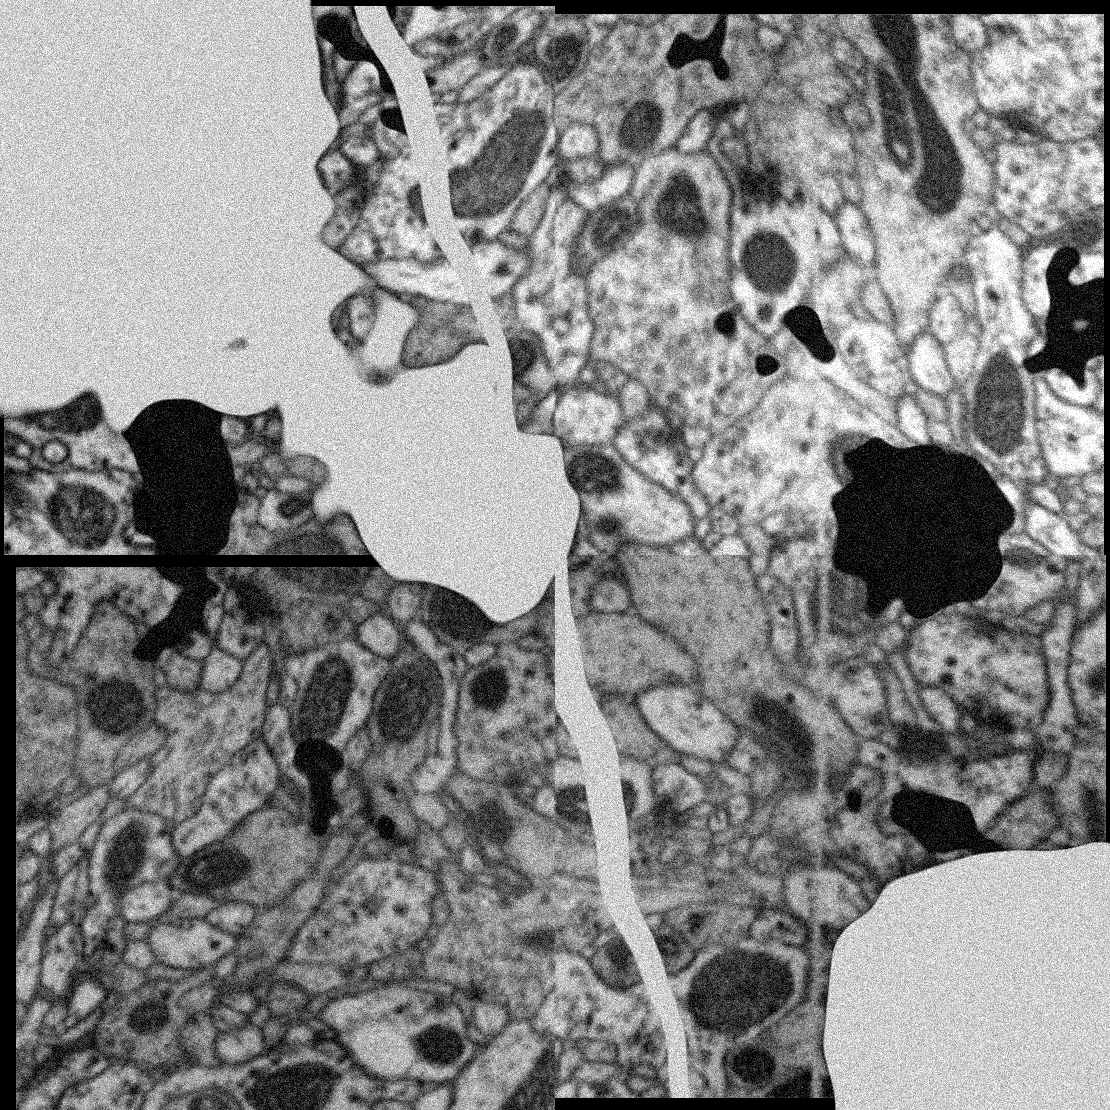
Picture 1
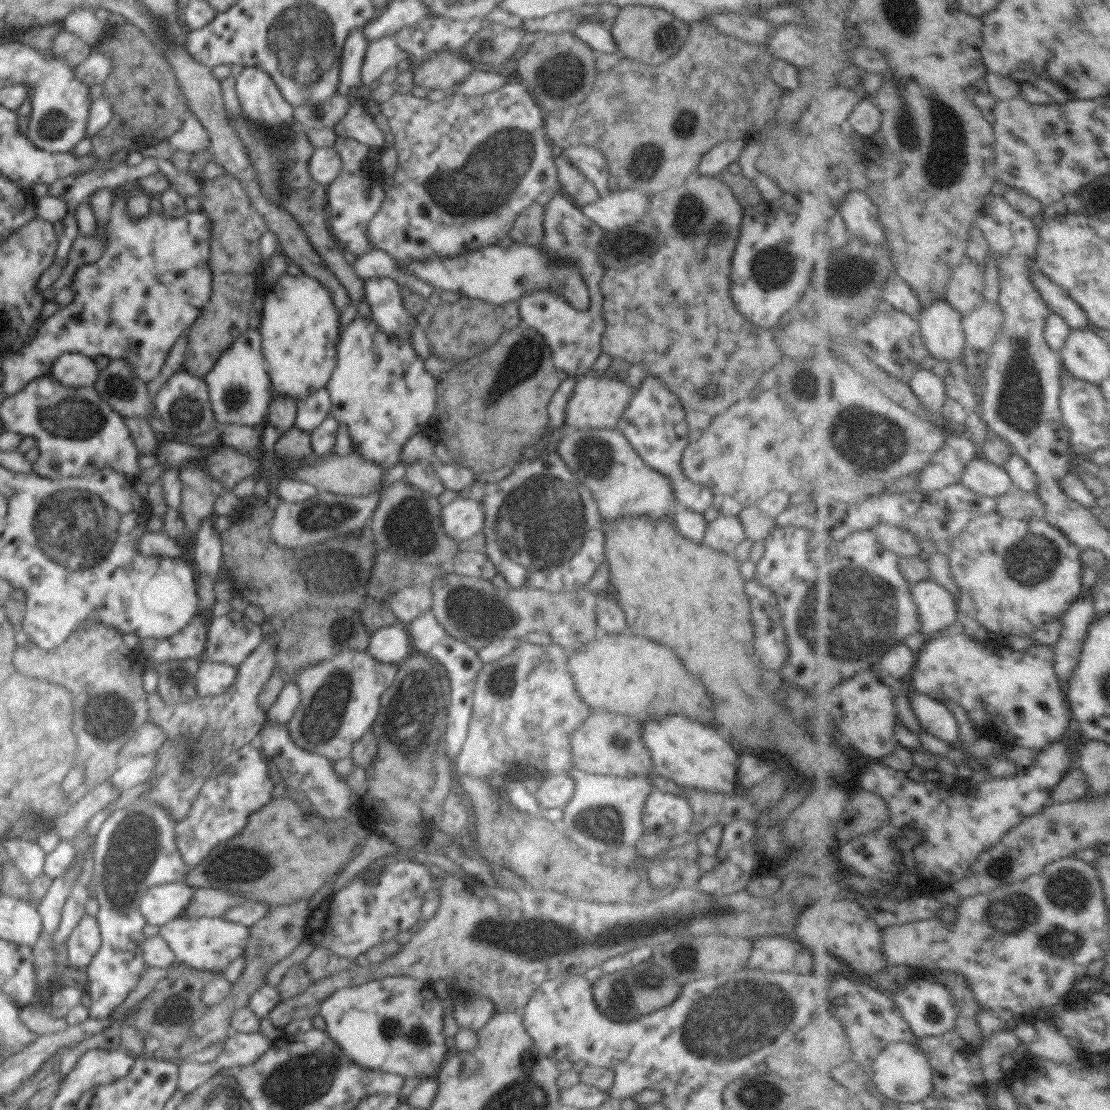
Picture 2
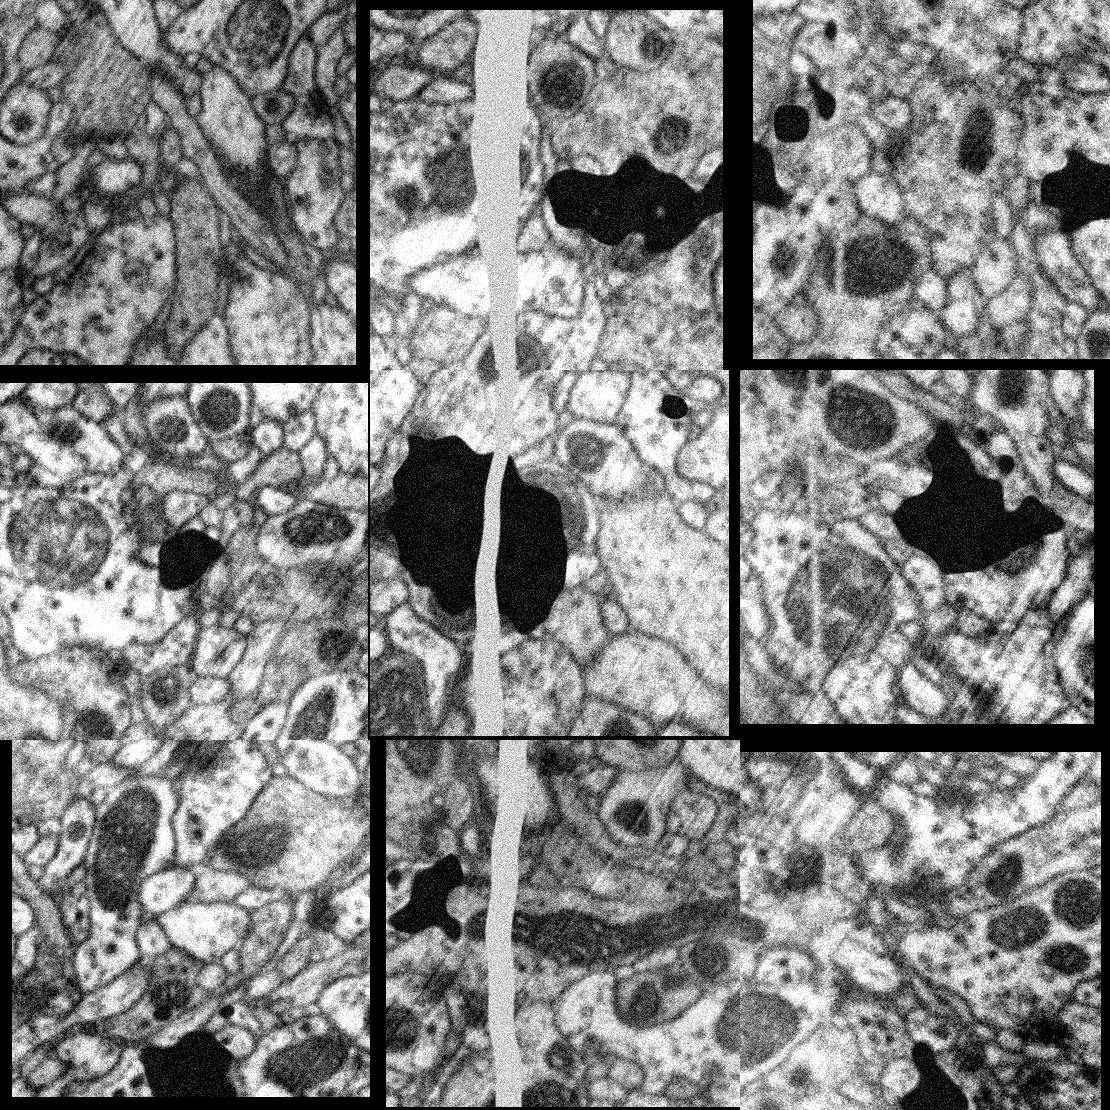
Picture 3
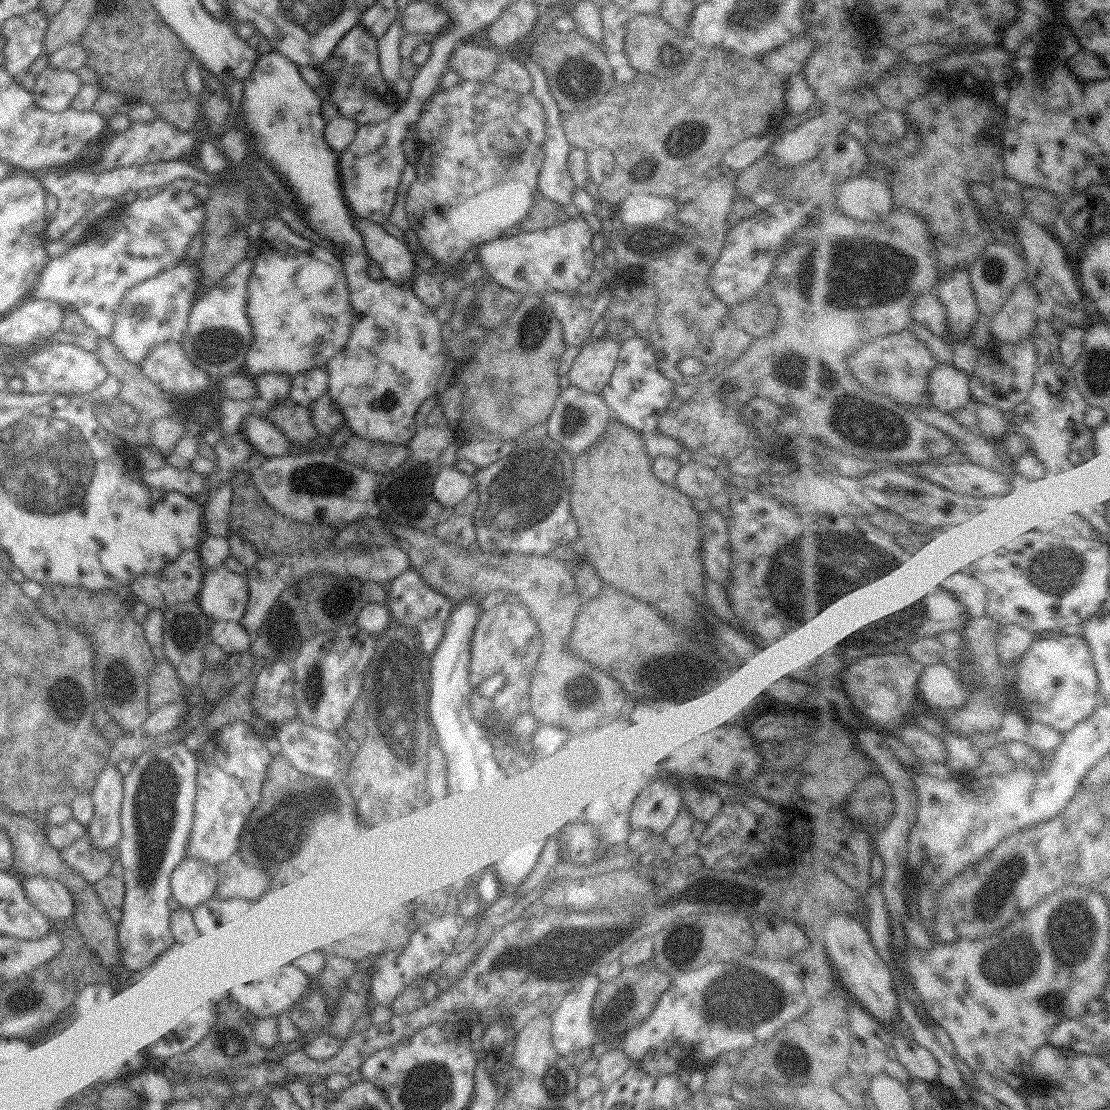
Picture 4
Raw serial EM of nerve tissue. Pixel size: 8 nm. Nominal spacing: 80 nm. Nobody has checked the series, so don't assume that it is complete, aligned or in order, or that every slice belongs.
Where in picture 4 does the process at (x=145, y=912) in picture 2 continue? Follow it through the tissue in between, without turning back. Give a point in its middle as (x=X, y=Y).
(x=192, y=882)

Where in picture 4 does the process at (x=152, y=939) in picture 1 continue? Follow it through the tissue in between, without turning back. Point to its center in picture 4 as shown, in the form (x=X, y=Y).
(x=263, y=988)

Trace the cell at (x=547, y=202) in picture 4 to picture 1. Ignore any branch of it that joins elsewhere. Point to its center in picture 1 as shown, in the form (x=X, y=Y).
(x=527, y=218)

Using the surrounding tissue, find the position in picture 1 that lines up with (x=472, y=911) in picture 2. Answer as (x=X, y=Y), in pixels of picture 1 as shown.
(x=487, y=915)

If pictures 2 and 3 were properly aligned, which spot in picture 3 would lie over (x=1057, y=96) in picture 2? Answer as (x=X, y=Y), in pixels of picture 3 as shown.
(x=1090, y=85)

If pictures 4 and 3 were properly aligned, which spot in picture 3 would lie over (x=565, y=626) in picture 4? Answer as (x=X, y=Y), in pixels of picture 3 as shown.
(x=599, y=664)

